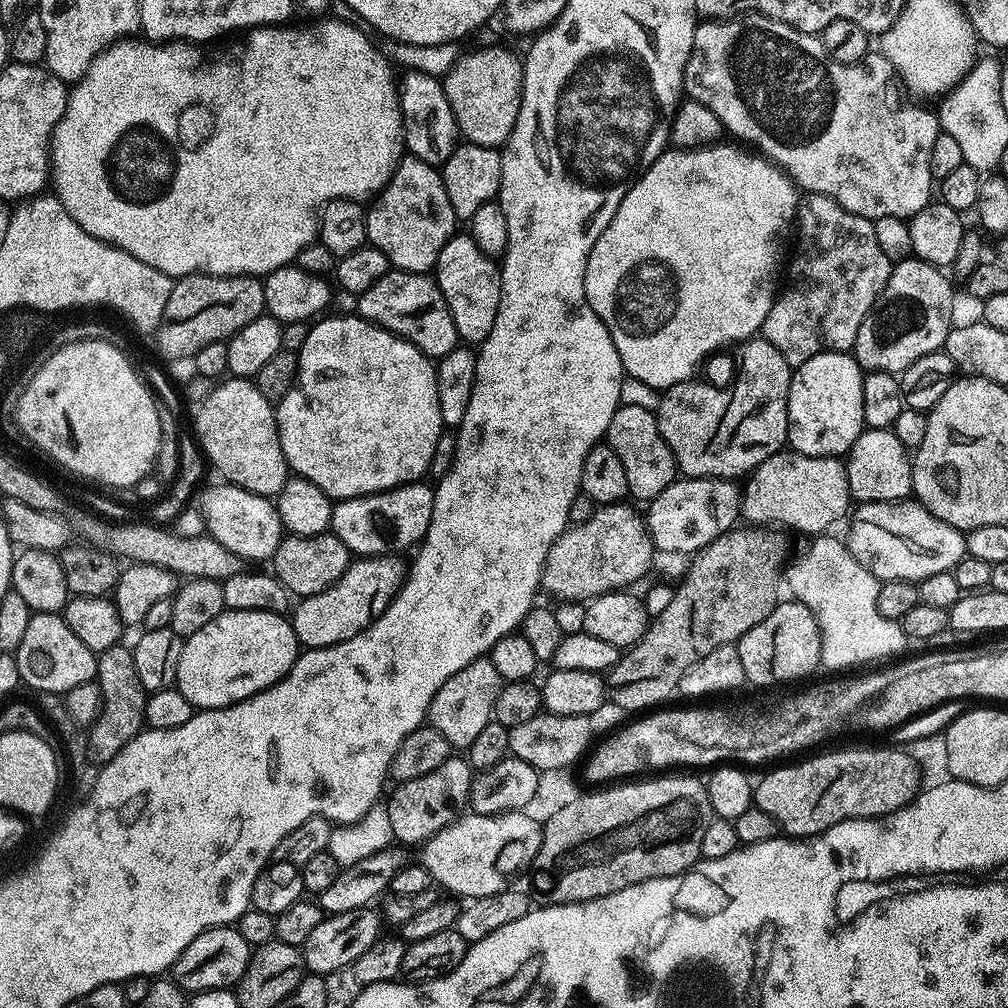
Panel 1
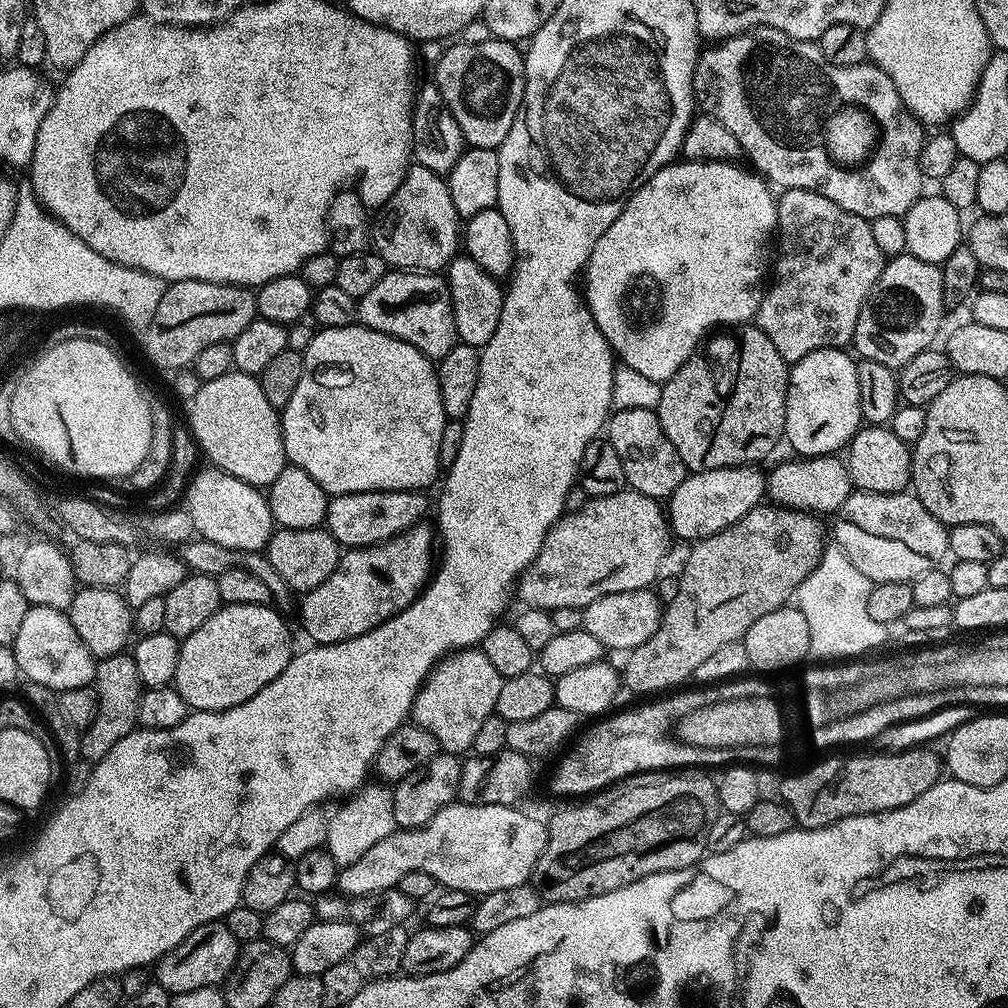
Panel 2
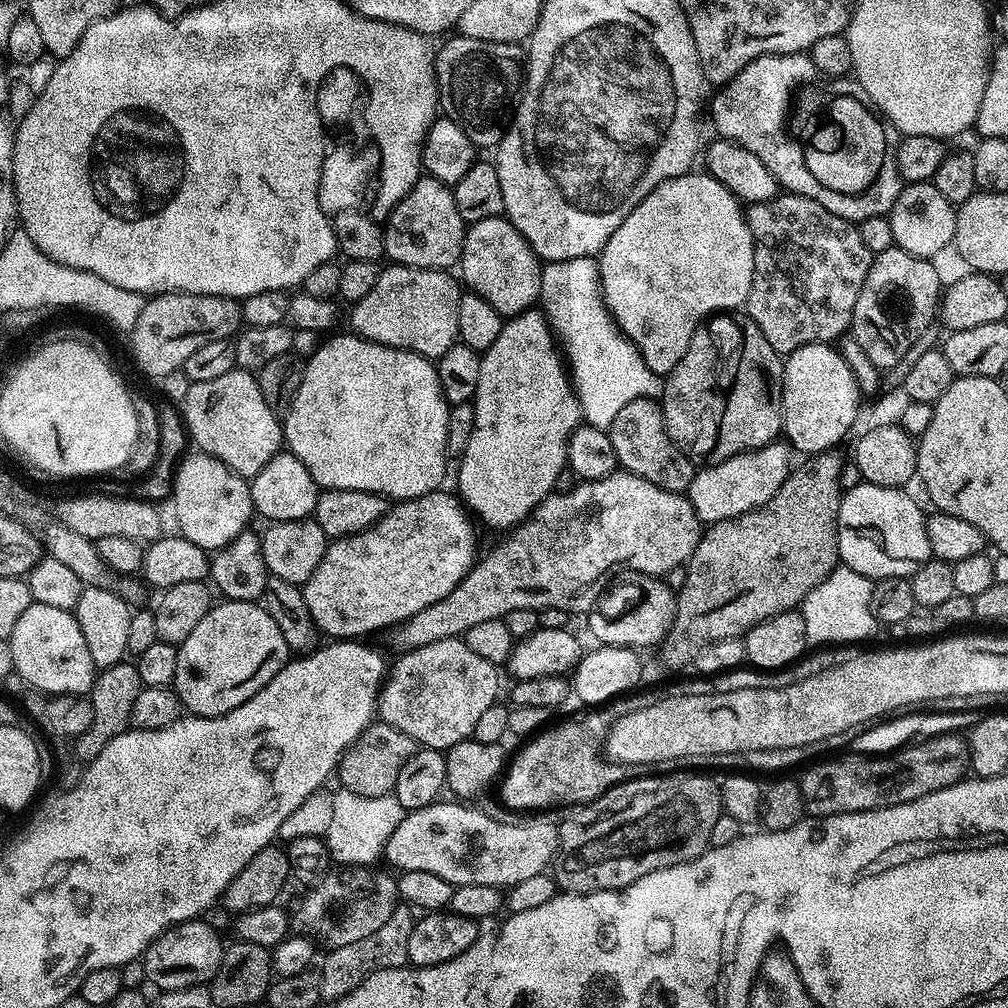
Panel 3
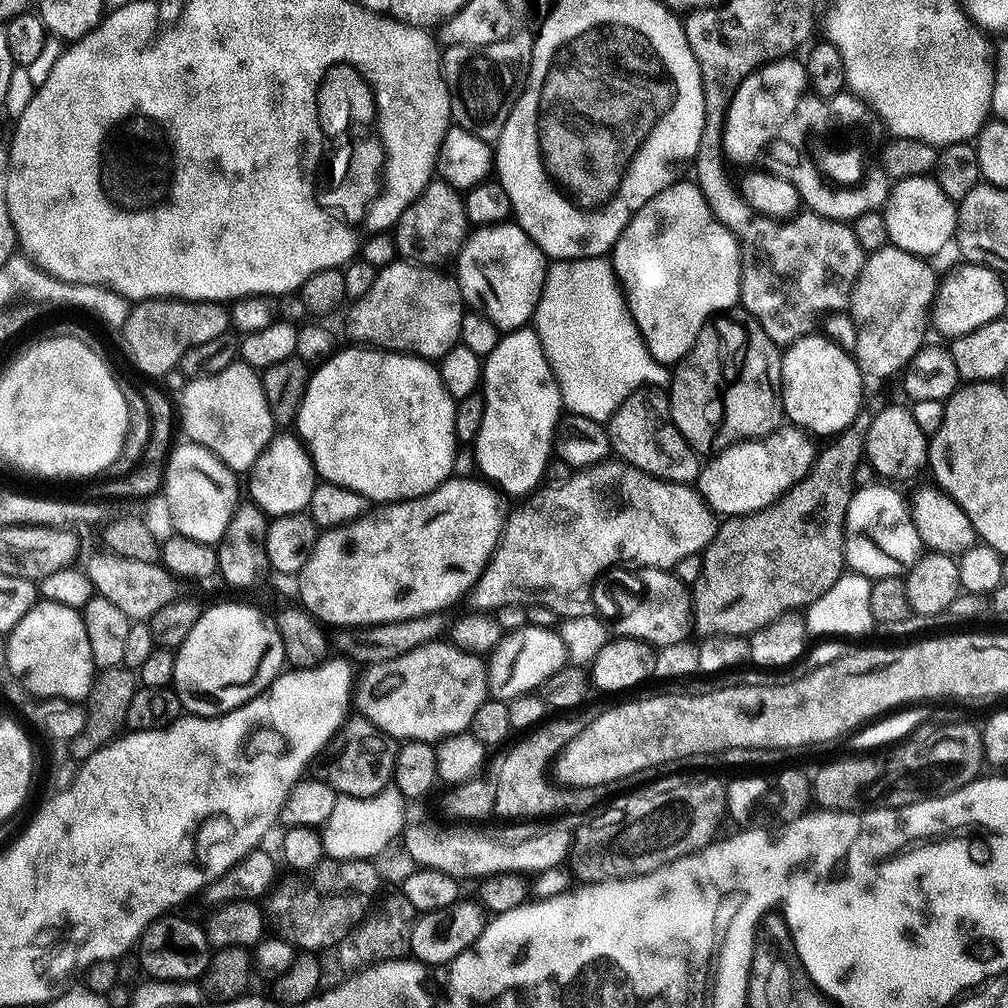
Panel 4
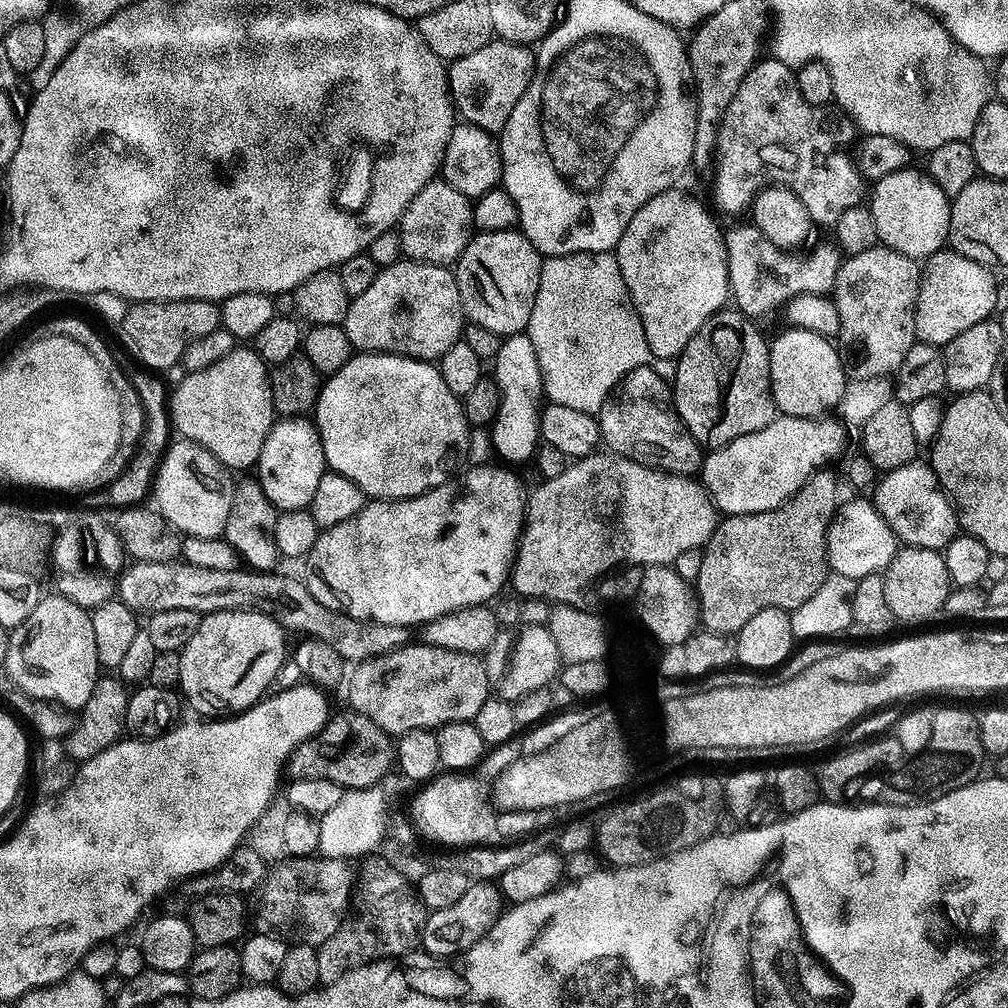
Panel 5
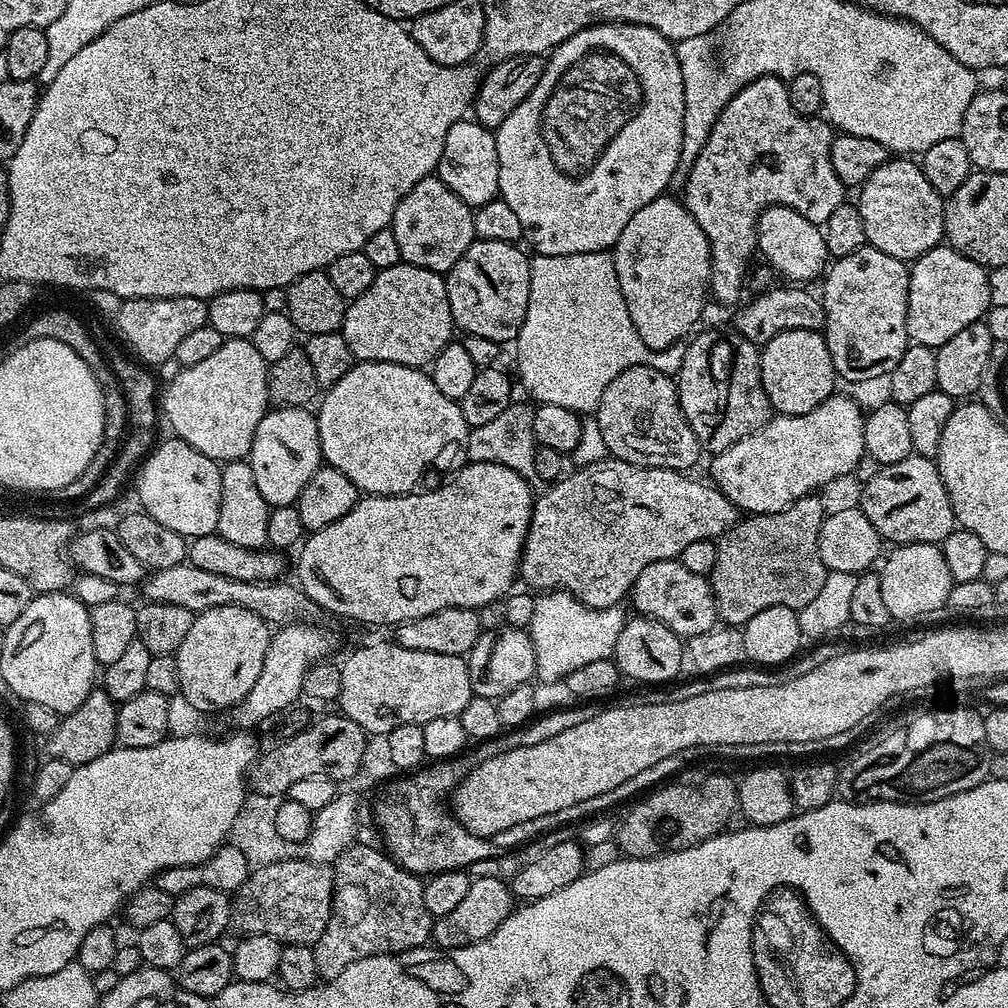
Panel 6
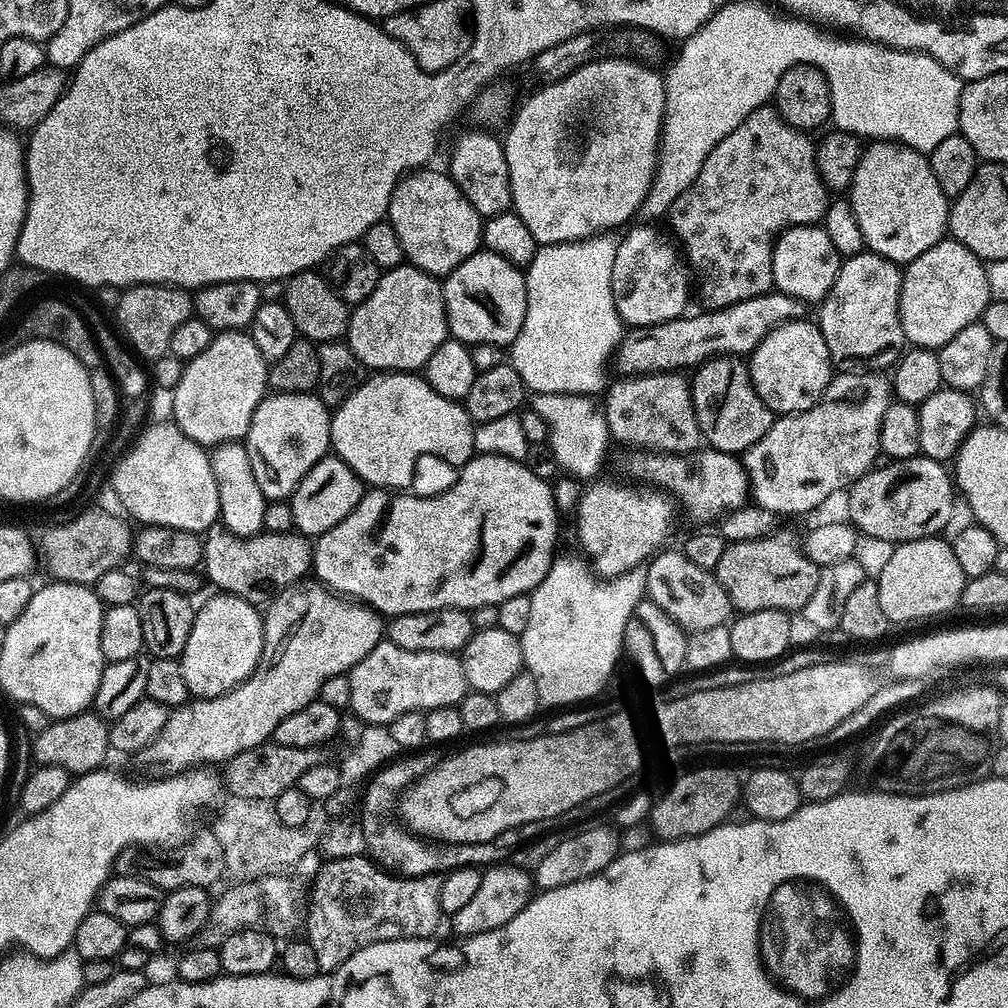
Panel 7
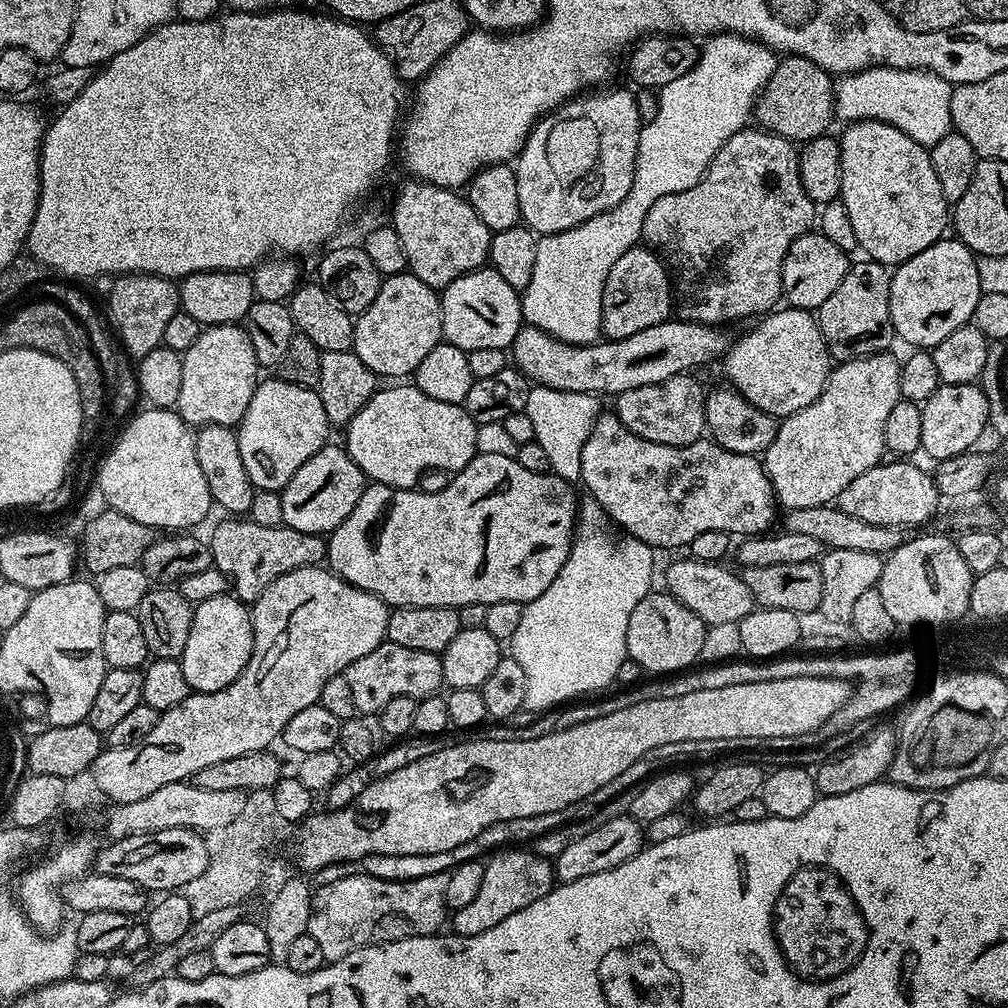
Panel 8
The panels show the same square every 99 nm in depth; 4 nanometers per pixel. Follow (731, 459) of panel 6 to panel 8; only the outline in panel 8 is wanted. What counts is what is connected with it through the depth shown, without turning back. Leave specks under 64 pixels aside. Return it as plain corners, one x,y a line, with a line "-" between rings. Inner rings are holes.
891,351
879,352
873,356
837,363
829,371
822,394
818,394
810,406
779,421
774,442
770,442
770,446
762,453
762,463
772,489
776,491
776,499
785,509
831,505
840,497
842,490
846,490
846,486
858,478
858,474
866,474
866,470
885,459
886,417
901,400
898,386
900,360
892,355

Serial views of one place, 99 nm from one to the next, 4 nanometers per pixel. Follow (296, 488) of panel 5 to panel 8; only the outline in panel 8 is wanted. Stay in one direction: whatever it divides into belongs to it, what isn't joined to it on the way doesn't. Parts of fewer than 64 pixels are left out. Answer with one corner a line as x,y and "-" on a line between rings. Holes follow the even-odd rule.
279,378
261,379
250,398
250,406
246,406
246,414
235,429
238,450
242,453
242,466
246,466
246,474
250,474
253,489
265,492
283,490
290,478
298,474
298,466
302,466
302,462
318,454
318,450
324,447
329,439
328,431
330,425
326,418
326,410
322,410
322,398
315,388
294,386

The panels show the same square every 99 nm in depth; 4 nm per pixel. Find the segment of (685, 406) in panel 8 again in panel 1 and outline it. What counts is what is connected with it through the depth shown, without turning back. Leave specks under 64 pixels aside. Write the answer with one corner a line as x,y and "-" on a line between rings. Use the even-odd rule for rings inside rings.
621,403
614,418
610,418
606,442
612,447
614,454
618,454
622,467
626,469
628,496
633,501
651,502
658,494
662,494
662,490
666,490
666,486
670,486
672,481
677,479
676,459
658,430
653,409

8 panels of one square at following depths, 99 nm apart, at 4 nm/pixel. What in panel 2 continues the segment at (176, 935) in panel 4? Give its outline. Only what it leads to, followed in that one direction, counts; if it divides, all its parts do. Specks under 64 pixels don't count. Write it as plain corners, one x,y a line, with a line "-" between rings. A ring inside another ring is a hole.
215,920
209,924
199,924
189,936
178,942
178,946
174,946
174,950
170,950
155,961
155,983
163,986
170,994
202,990
202,986
214,988
223,985
240,950
241,945
237,944
234,934
230,934
230,930
223,922

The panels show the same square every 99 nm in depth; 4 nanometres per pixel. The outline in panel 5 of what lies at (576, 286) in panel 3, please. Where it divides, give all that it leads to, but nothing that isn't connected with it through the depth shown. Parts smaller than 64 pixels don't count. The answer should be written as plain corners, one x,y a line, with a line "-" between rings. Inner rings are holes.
579,252
573,256
547,257
538,282
538,298
534,298
534,310
530,310
526,334
538,358
545,397
558,406
571,406
573,410
593,414
599,413
623,376
630,374
630,370
645,367
653,359
612,252

